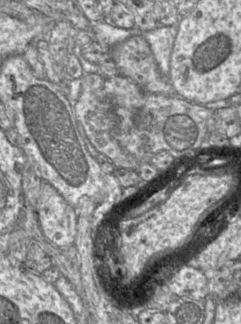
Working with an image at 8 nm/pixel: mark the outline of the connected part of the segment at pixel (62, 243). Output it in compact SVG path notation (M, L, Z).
M42 182L36 212L44 236L56 247L64 249L74 245L76 210L48 182Z

